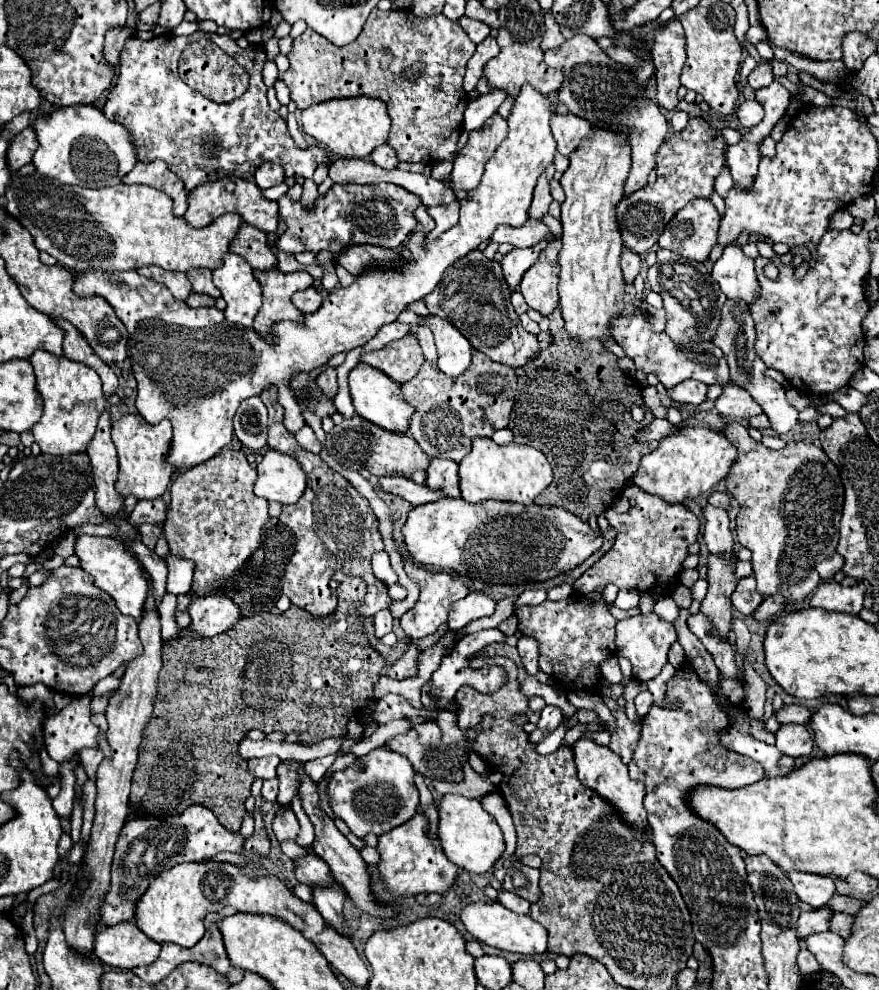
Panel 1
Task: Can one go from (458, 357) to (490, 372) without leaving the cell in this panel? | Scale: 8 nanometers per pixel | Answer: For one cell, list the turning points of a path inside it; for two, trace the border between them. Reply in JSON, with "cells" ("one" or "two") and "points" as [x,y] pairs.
{"cells":"two","points":[[436,366],[438,366],[438,368],[447,375],[453,377],[459,376],[461,373],[464,373],[468,369],[474,350]]}

